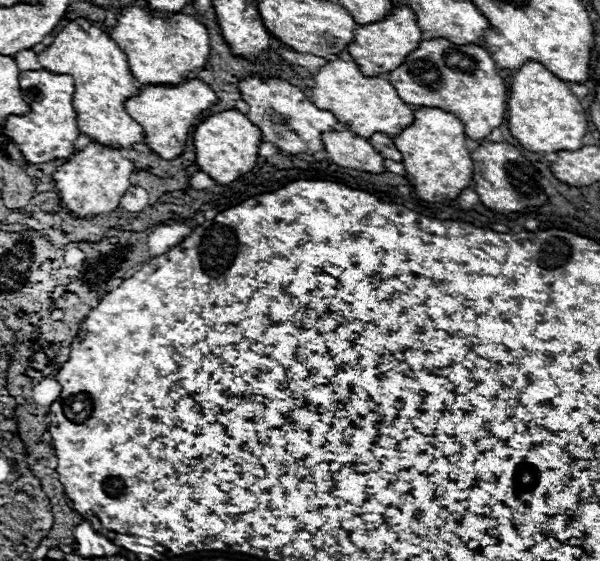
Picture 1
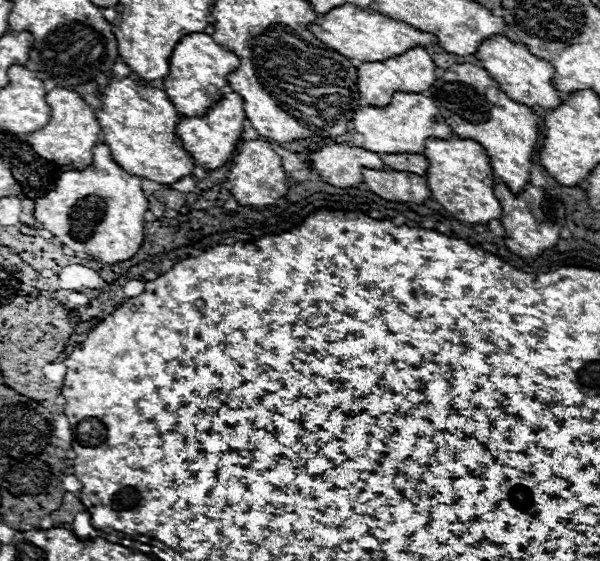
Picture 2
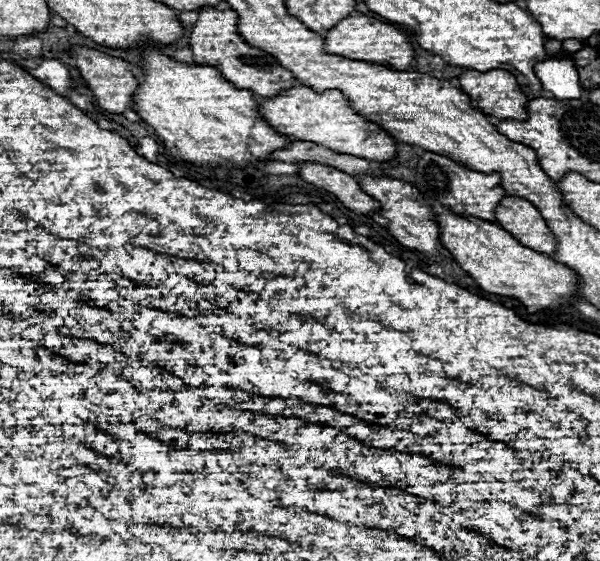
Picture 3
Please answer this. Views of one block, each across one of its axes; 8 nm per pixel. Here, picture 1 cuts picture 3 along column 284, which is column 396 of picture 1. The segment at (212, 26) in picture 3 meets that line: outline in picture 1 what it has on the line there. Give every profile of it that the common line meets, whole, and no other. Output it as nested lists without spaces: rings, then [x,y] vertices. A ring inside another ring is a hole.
[[[432,38],[422,40],[418,50],[414,50],[402,66],[398,66],[394,72],[388,74],[388,80],[394,84],[398,96],[410,104],[410,106],[434,106],[442,108],[446,112],[452,112],[458,116],[464,124],[464,132],[472,140],[484,140],[494,128],[498,128],[506,118],[506,106],[508,106],[508,88],[502,76],[498,74],[496,62],[482,46],[456,46],[444,38]]]

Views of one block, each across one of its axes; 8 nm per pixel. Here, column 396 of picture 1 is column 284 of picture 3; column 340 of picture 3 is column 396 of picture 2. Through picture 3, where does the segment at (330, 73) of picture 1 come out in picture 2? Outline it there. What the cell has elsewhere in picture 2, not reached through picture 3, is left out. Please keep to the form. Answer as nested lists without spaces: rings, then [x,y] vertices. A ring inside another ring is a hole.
[[[396,92],[392,104],[386,108],[358,108],[354,112],[354,130],[364,136],[364,148],[376,154],[394,154],[394,152],[414,152],[424,154],[428,138],[452,138],[454,132],[444,122],[436,104],[424,94],[406,94]]]

